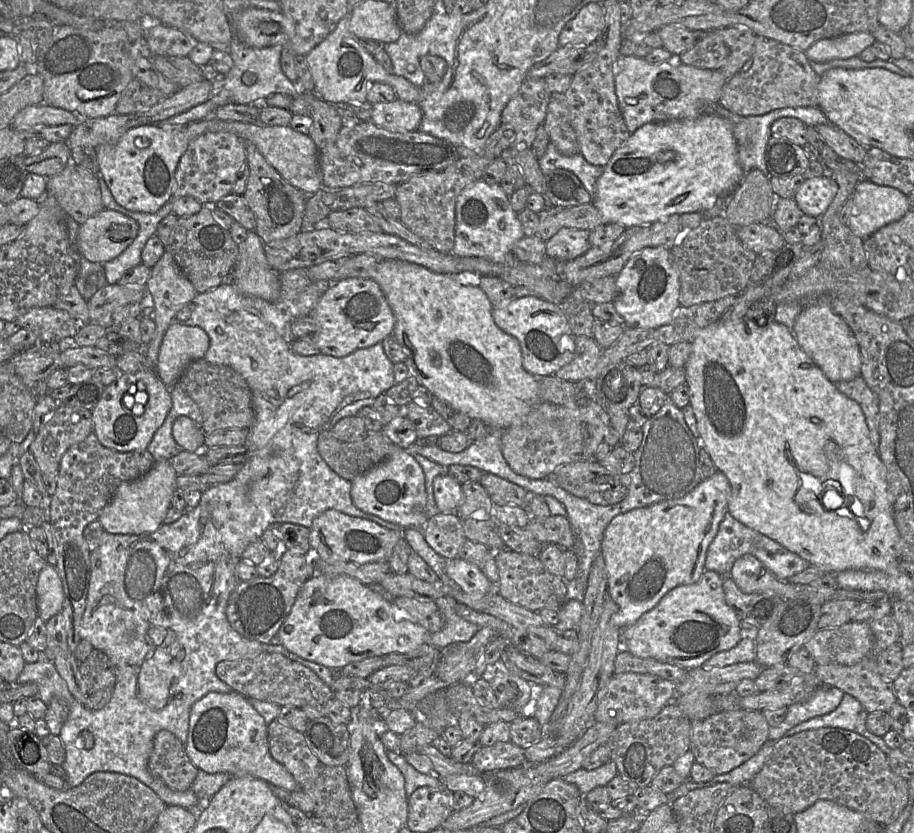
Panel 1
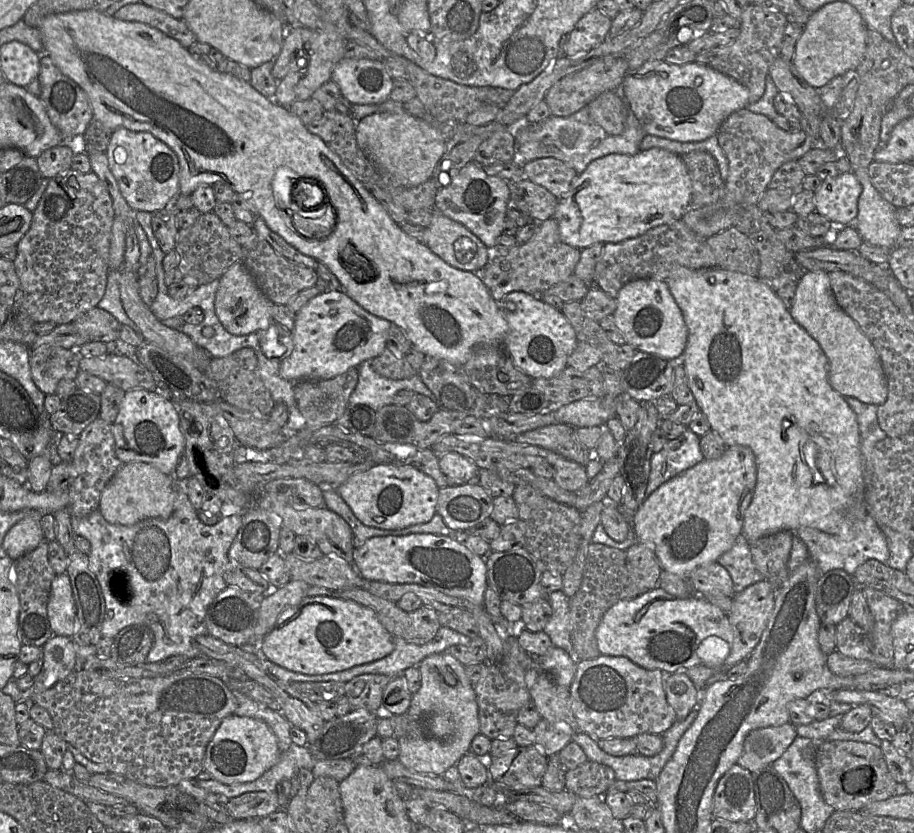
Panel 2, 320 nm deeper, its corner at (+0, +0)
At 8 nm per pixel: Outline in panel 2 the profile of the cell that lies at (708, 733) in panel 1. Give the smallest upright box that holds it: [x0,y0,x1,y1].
[737,723,797,773]

